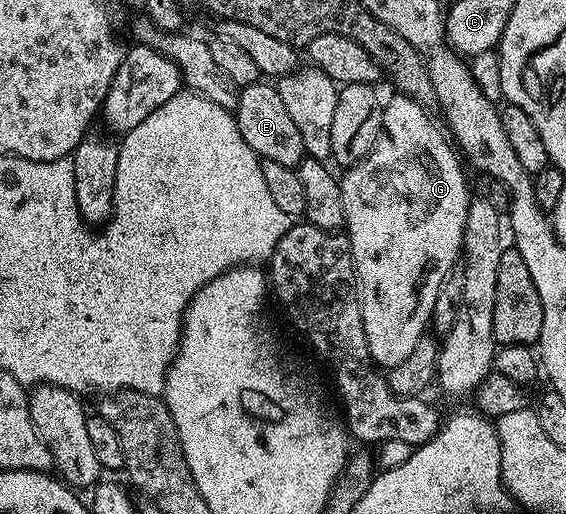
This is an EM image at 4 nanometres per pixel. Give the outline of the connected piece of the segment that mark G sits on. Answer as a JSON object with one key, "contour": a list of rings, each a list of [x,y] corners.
{"contour":[[[394,95],[390,102],[387,100],[382,107],[382,131],[385,140],[390,140],[390,145],[385,145],[385,143],[375,145],[374,150],[363,161],[349,166],[343,172],[346,174],[341,174],[340,177],[342,198],[344,199],[344,232],[350,238],[350,254],[354,257],[354,269],[358,272],[358,296],[362,298],[362,318],[370,348],[370,360],[386,371],[395,369],[400,363],[404,363],[404,359],[408,359],[408,355],[412,355],[412,347],[416,347],[416,343],[427,332],[428,326],[431,324],[432,307],[436,307],[436,295],[440,291],[440,283],[444,283],[444,275],[448,275],[450,268],[459,264],[466,216],[472,200],[472,194],[466,190],[466,173],[462,170],[461,165],[463,162],[460,160],[455,146],[448,140],[447,134],[445,132],[442,134],[438,130],[437,123],[430,118],[430,112],[431,110],[427,106],[420,104],[413,97]]]}

